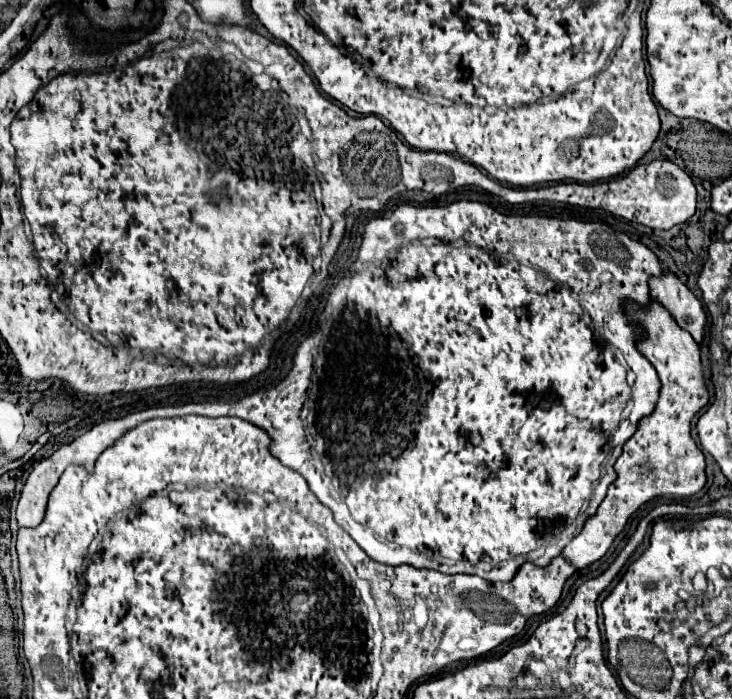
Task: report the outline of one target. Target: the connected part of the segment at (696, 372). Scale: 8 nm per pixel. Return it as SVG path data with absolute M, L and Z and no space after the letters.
M650 297L648 305L626 301L624 311L630 323L642 329L642 335L636 339L636 349L652 363L662 387L654 411L638 421L634 435L624 443L624 451L614 463L618 477L608 487L608 495L598 511L586 519L582 531L562 551L562 557L578 569L598 561L608 551L614 537L624 529L628 517L642 503L664 495L690 497L706 485L704 455L690 435L694 415L708 403L698 343L676 323L664 305L656 303L654 297Z

